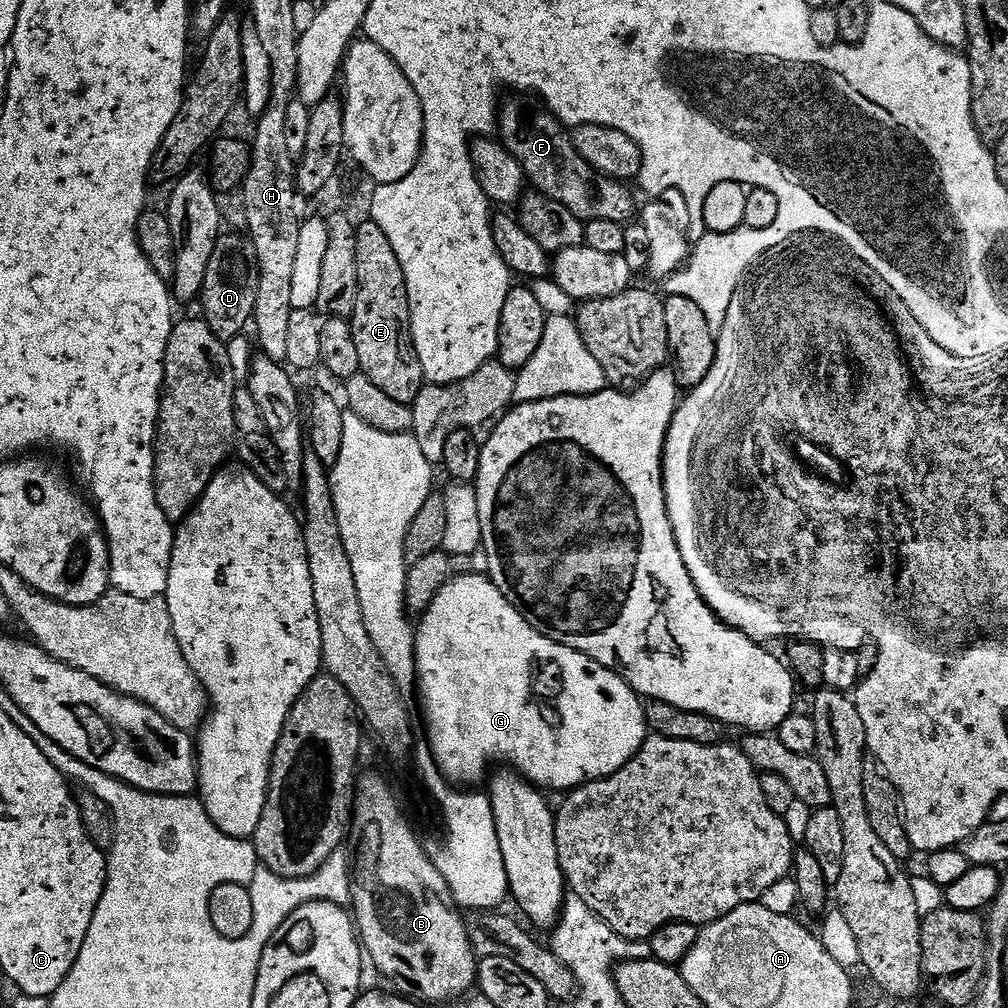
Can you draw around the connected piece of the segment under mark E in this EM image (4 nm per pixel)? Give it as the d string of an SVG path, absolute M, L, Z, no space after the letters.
M371 218L365 219L356 230L358 242L358 306L350 318L354 330L354 343L358 346L358 362L360 371L378 390L383 390L389 398L403 404L413 404L425 386L422 362L418 362L418 350L414 346L412 327L410 326L410 302L406 294L406 278L402 274L402 266L398 266L398 254L394 254L394 246L390 246L390 238Z

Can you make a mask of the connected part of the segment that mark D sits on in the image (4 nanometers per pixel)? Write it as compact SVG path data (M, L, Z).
M224 234L216 243L214 254L210 254L210 266L206 270L206 282L202 293L202 318L208 323L210 330L214 330L214 334L225 342L232 342L244 327L252 324L254 302L258 298L258 273L255 259L249 255L251 252L252 242L247 235Z

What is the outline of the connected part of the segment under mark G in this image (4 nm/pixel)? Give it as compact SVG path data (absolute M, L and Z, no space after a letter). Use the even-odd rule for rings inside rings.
M467 574L468 576L453 575L442 590L438 590L438 598L430 602L430 606L419 617L416 629L416 676L420 679L420 704L424 707L424 720L428 723L428 744L427 747L440 768L444 779L456 786L476 786L484 775L487 777L488 763L491 760L501 760L501 765L511 766L519 775L523 776L529 784L535 784L541 790L548 788L564 788L571 790L579 788L582 784L588 784L592 780L601 780L618 771L634 754L644 745L650 733L648 723L644 717L644 705L641 697L631 688L616 672L611 672L606 666L594 662L586 654L578 650L570 650L570 646L562 646L546 634L534 630L522 614L509 602L502 590L494 586L494 582L484 574Z

